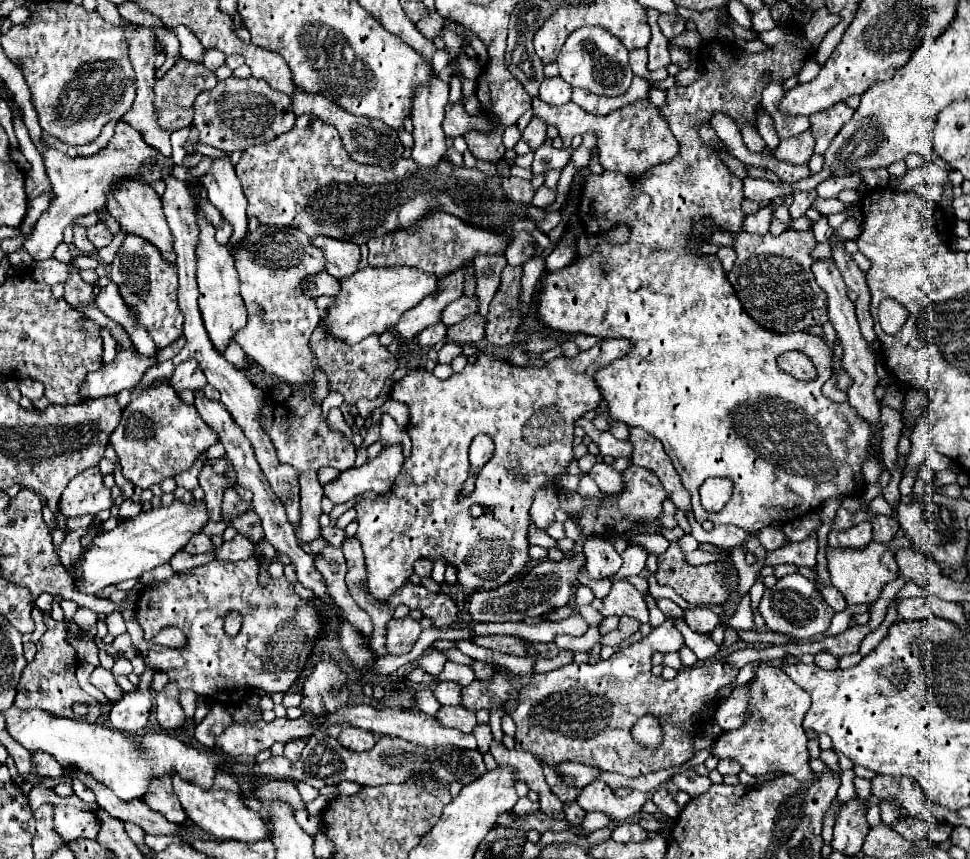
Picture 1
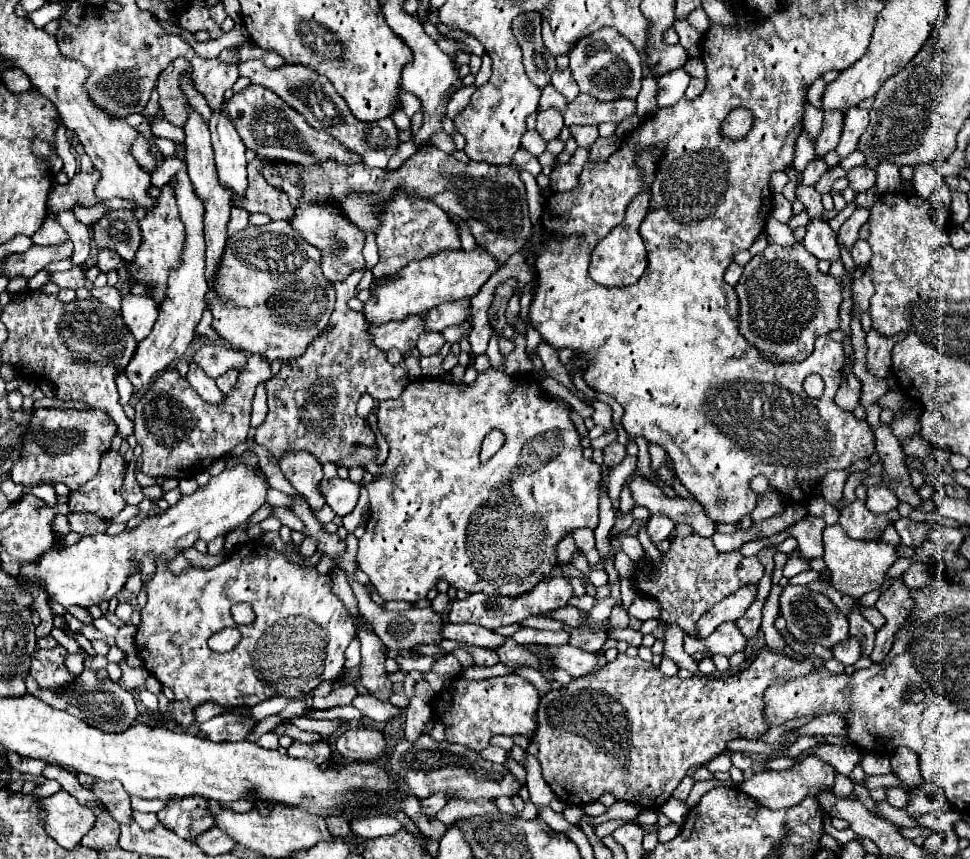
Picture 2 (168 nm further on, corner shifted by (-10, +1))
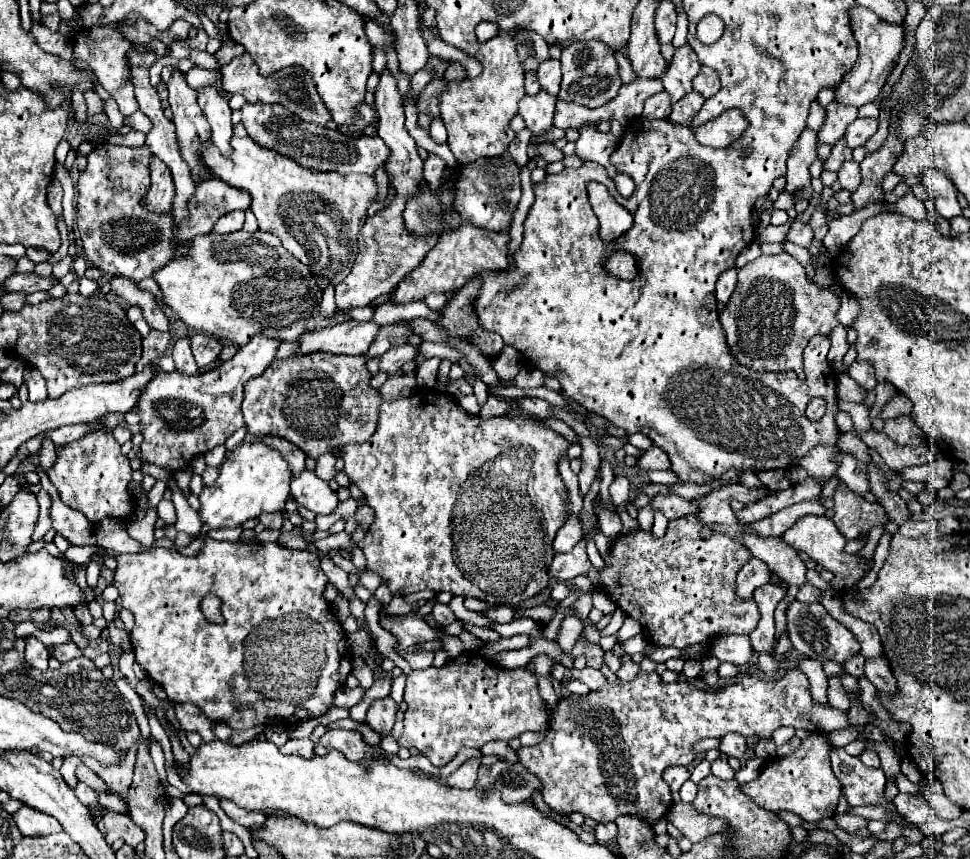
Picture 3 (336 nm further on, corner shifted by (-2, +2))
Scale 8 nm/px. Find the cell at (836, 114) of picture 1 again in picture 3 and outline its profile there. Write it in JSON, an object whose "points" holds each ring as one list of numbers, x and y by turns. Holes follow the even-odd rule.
{"points":[[858,118,856,122,852,122,844,134,846,142,850,148,858,148,864,146,866,140,878,130,878,120,874,118]]}

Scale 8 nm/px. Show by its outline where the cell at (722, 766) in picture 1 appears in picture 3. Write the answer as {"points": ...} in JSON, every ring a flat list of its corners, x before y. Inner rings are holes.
{"points":[[726,734,720,738,720,746,718,750,724,754,724,756,734,756,734,758,742,758,744,752,746,752,746,740,738,734]]}

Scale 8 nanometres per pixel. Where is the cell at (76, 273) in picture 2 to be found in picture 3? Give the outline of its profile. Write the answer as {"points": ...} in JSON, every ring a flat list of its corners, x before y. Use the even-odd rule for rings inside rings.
{"points":[[34,272,32,274,12,274,6,282,4,288,6,292,24,292,24,294,32,294,38,290,48,290,52,288,56,282,50,278,40,278]]}

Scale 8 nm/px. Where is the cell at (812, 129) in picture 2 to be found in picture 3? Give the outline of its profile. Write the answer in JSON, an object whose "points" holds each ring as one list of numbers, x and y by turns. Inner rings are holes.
{"points":[[806,128,800,138,796,140,796,146,792,148,792,154,788,158,788,170,786,170,786,186,784,190,792,194,792,200,798,202,796,192,804,190,804,198,810,200,812,198,812,186,810,186,810,164,818,158,816,156,816,132]]}

